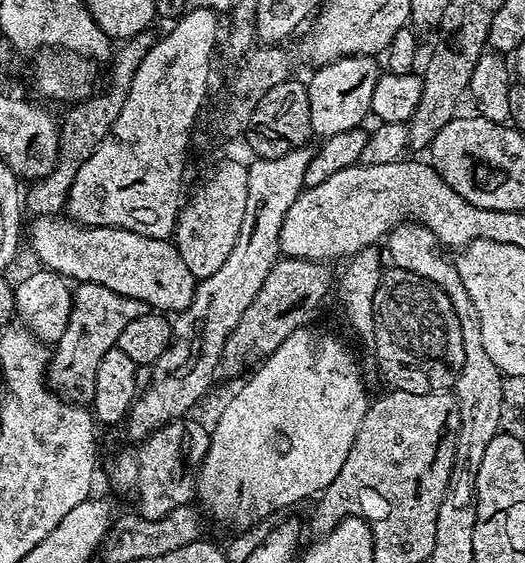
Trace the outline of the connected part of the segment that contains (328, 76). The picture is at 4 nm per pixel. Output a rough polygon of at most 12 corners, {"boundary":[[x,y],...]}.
{"boundary":[[353,54],[307,78],[318,139],[371,114],[376,57]]}

